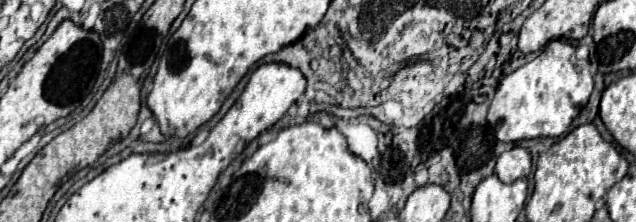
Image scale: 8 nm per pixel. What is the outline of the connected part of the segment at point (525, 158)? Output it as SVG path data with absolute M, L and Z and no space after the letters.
M514 146L512 150L504 152L496 162L496 174L502 182L514 182L518 178L526 178L532 170L530 152L522 146Z

